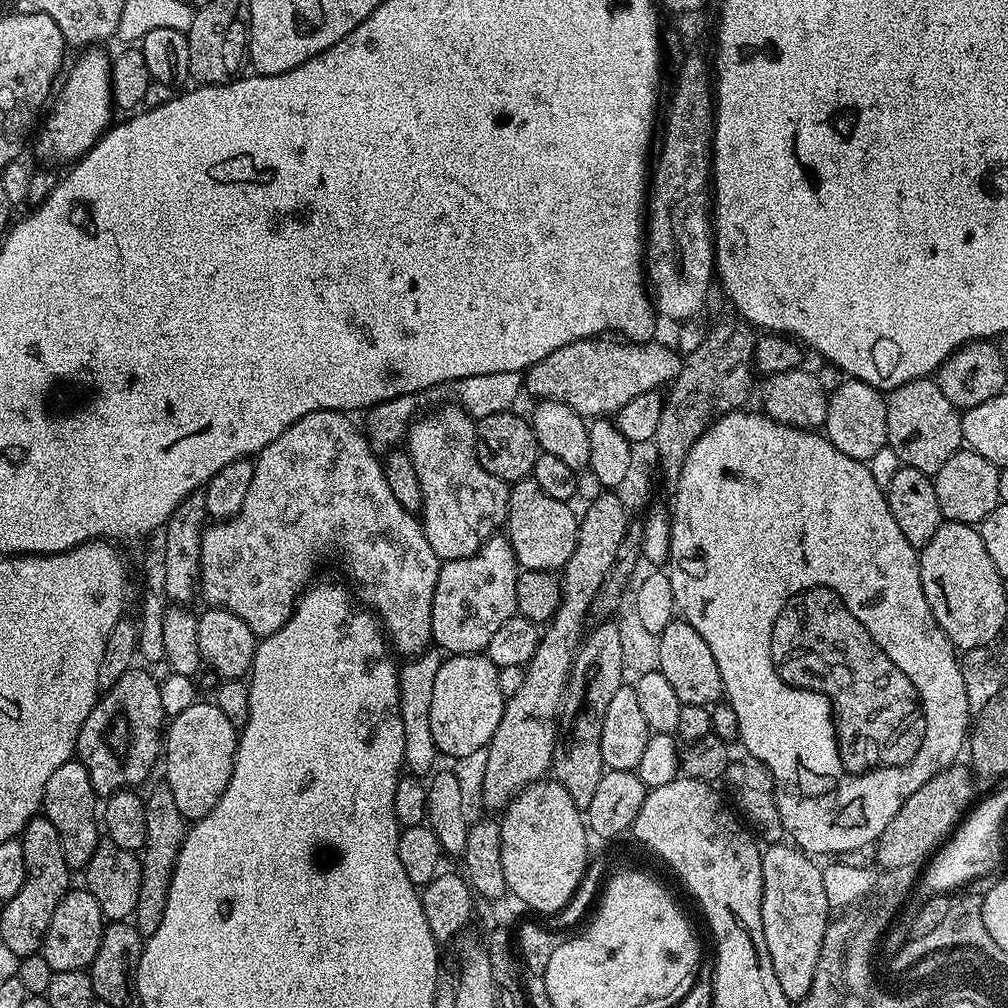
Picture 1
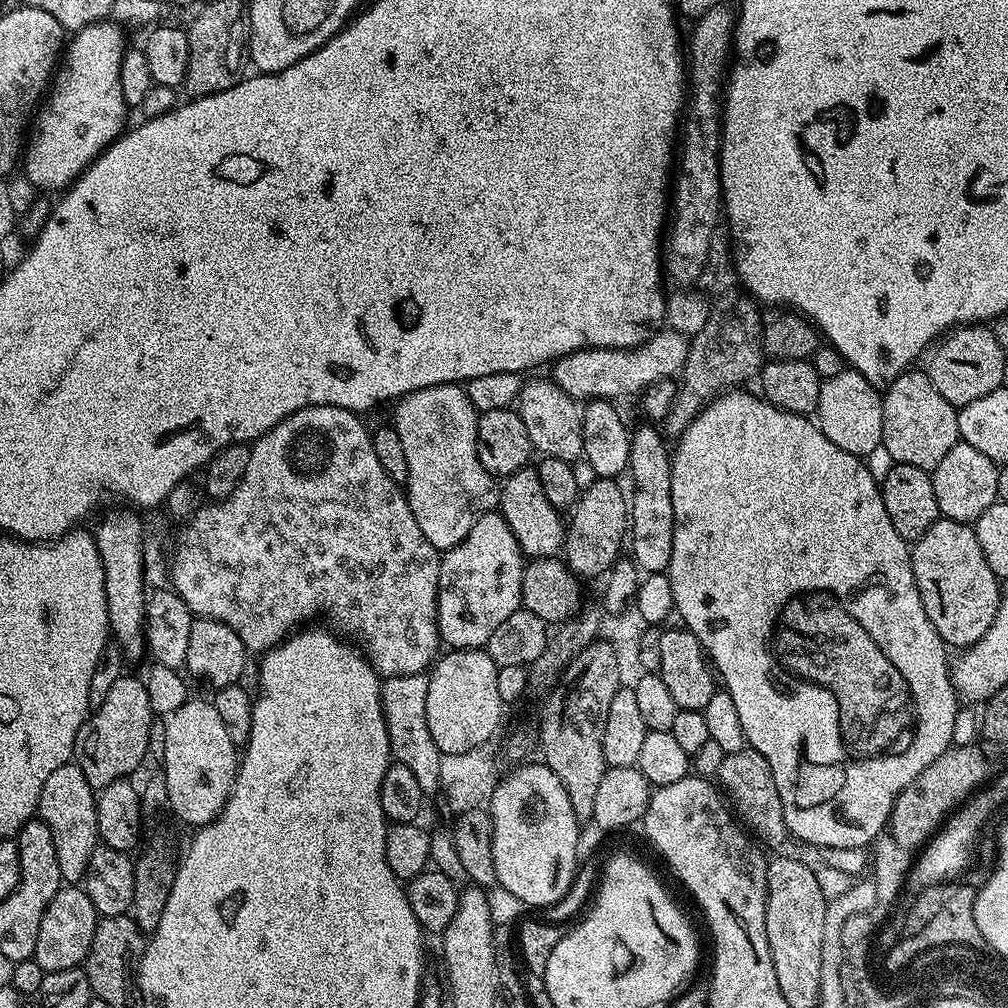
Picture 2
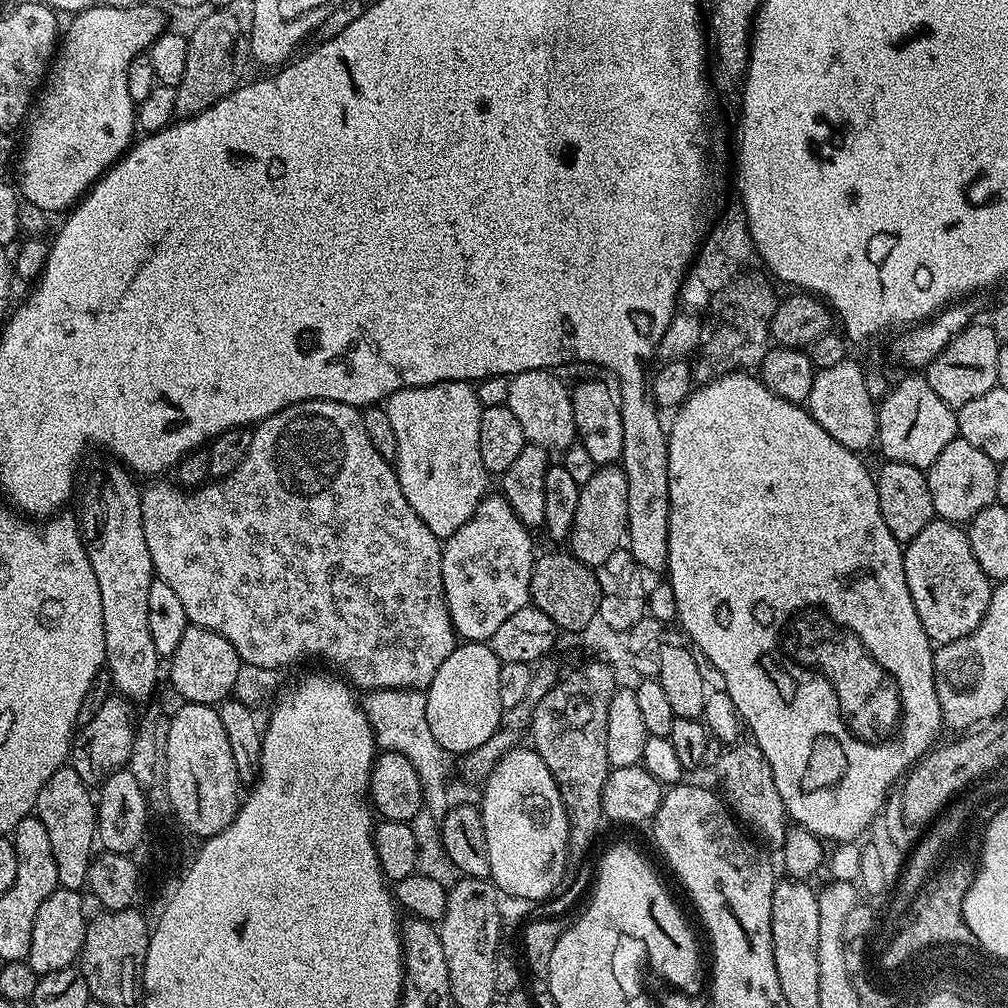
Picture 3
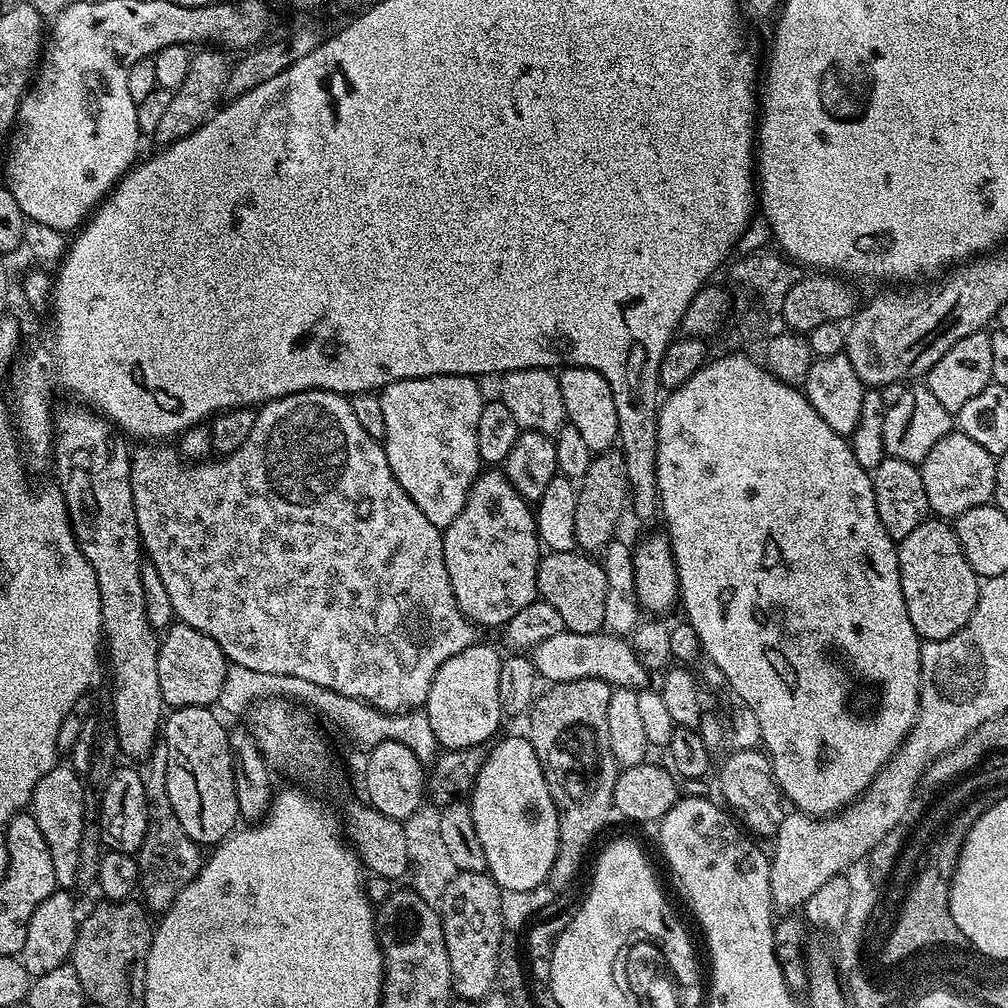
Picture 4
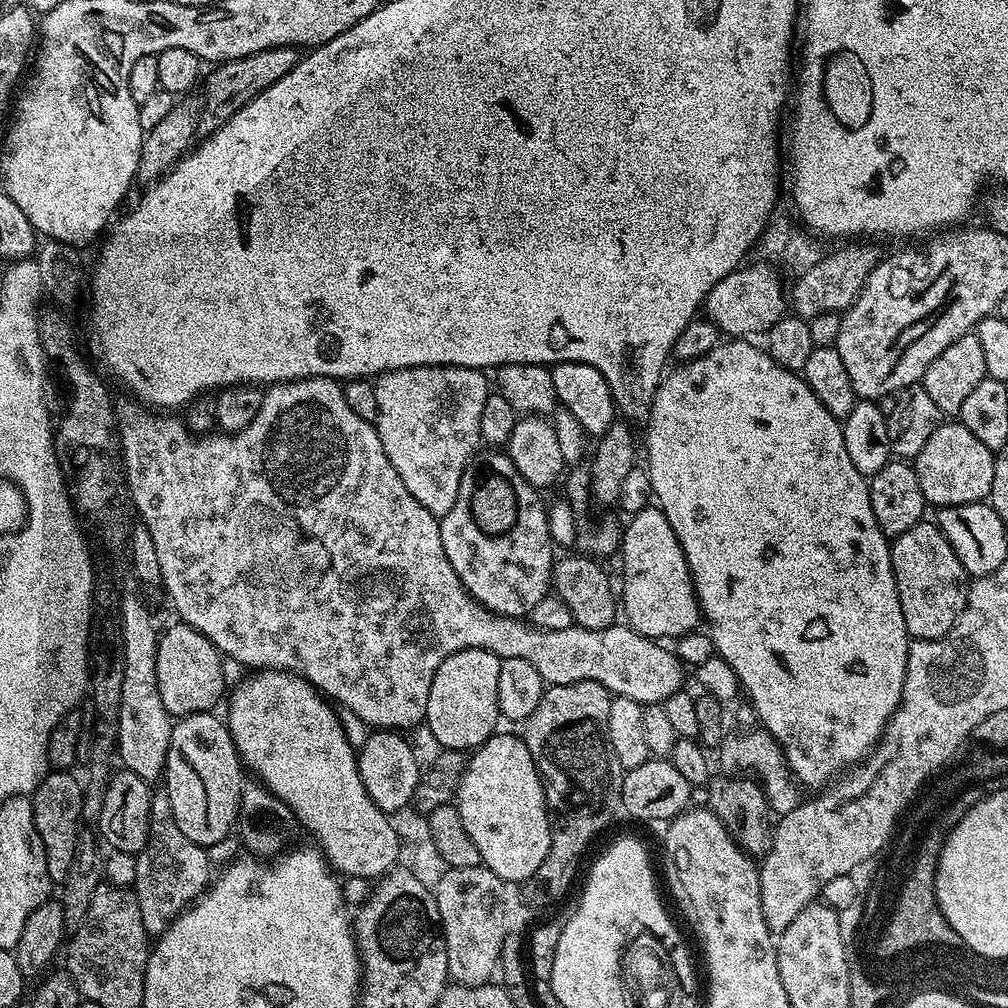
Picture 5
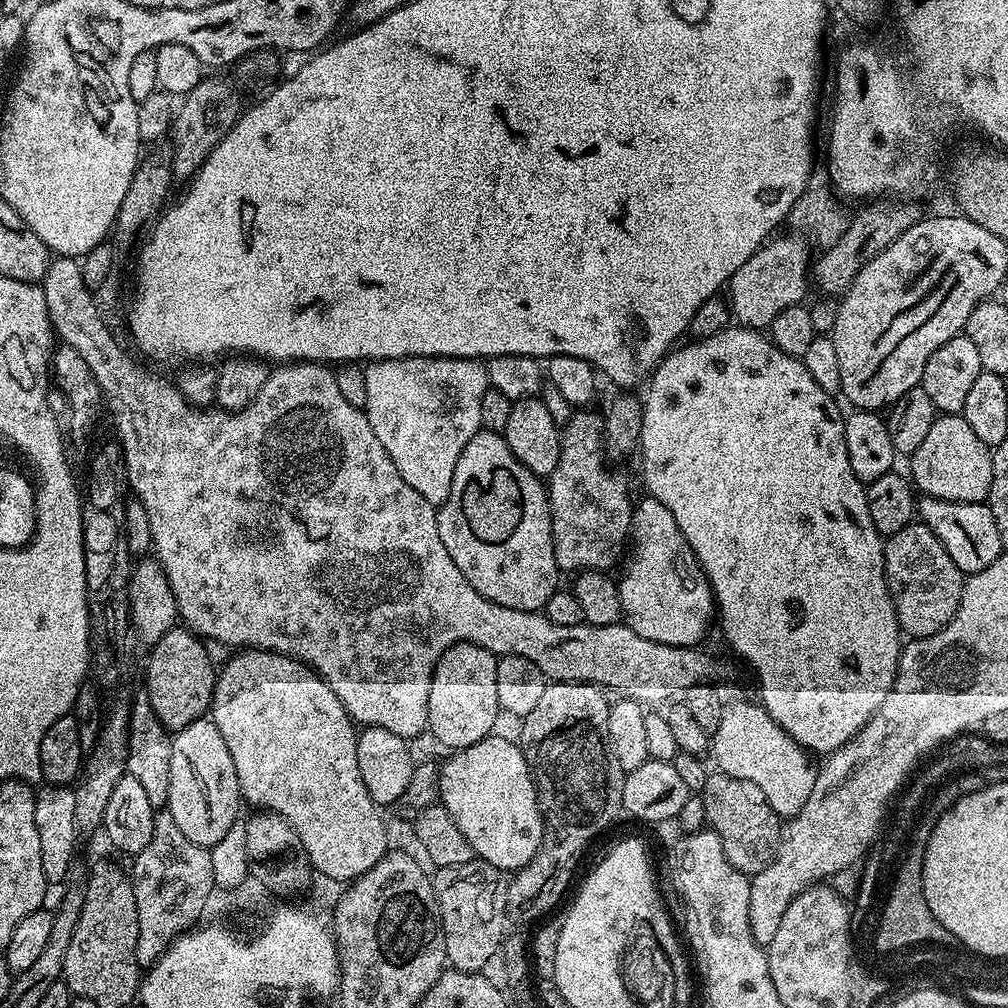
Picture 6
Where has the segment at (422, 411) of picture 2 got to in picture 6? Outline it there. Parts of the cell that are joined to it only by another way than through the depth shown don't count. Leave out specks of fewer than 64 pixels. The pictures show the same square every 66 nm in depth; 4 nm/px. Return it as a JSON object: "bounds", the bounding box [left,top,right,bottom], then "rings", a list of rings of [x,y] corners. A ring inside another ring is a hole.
{"bounds":[363,356,490,506],"rings":[[[407,356],[401,360],[373,360],[364,368],[364,374],[366,376],[366,404],[363,406],[363,411],[370,422],[370,430],[374,430],[374,438],[382,442],[382,450],[390,454],[390,462],[398,466],[398,474],[406,478],[409,486],[414,486],[414,490],[418,490],[418,494],[422,494],[422,498],[426,498],[426,502],[430,502],[433,506],[444,504],[450,494],[450,482],[454,482],[454,466],[458,462],[458,454],[462,454],[462,450],[466,450],[466,442],[470,442],[470,438],[474,438],[474,434],[481,431],[482,394],[486,394],[486,390],[490,387],[487,363],[483,359],[459,360],[449,356]]]}

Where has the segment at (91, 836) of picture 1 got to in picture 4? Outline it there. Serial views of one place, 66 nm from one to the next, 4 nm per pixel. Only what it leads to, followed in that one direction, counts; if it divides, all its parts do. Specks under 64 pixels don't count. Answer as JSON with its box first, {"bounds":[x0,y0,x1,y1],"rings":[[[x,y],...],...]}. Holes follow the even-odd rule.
{"bounds":[30,766,85,890],"rings":[[[71,766],[52,768],[50,774],[46,774],[38,786],[34,786],[30,811],[34,822],[38,822],[38,830],[42,830],[42,838],[46,838],[46,846],[50,846],[50,862],[54,862],[54,878],[60,890],[77,887],[78,854],[84,833],[85,795],[85,781],[81,773]]]}

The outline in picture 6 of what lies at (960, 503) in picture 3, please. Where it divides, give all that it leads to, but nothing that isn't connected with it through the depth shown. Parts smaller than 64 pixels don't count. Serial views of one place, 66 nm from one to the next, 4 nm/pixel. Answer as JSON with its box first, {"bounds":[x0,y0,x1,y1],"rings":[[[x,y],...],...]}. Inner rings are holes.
{"bounds":[910,414,992,502],"rings":[[[960,414],[937,415],[934,426],[926,433],[926,439],[910,458],[910,479],[925,496],[942,498],[950,502],[987,501],[992,481],[992,448],[970,430]]]}

